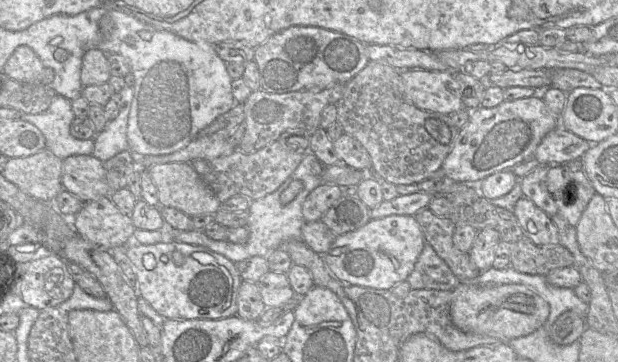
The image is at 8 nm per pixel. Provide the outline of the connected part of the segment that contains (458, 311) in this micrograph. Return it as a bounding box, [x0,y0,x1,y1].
[450,282,549,342]

